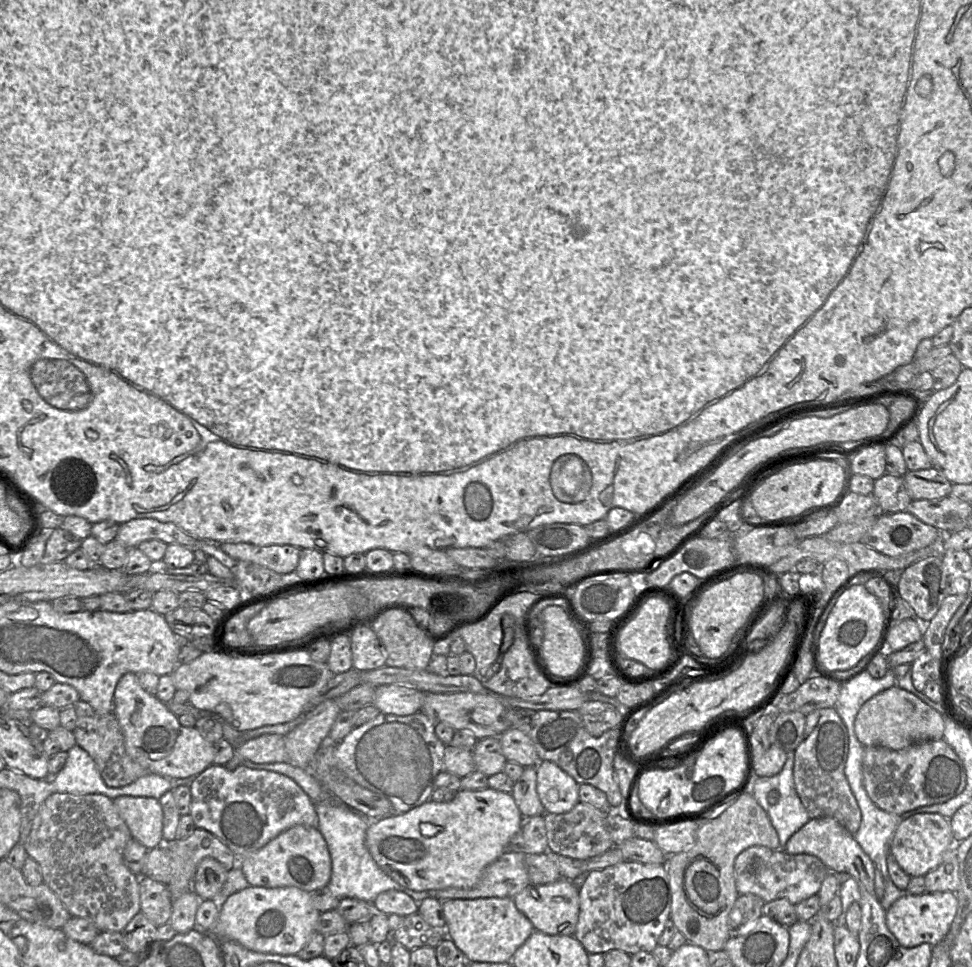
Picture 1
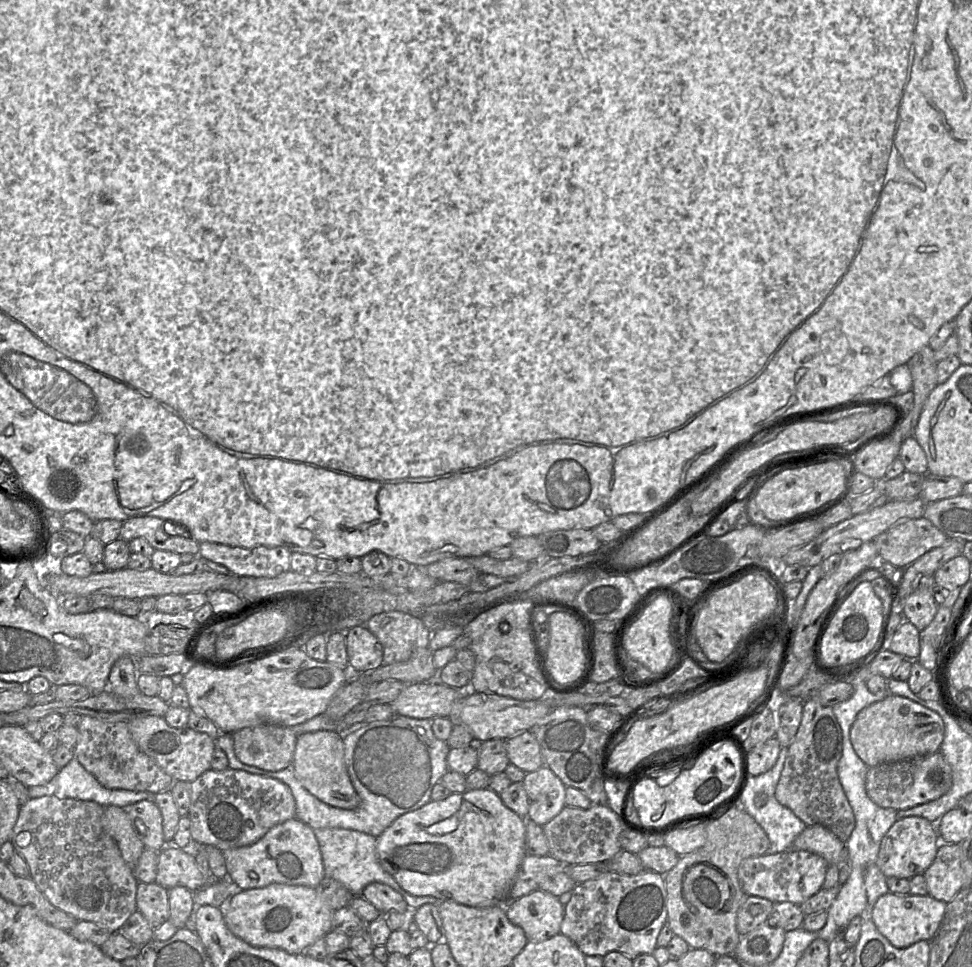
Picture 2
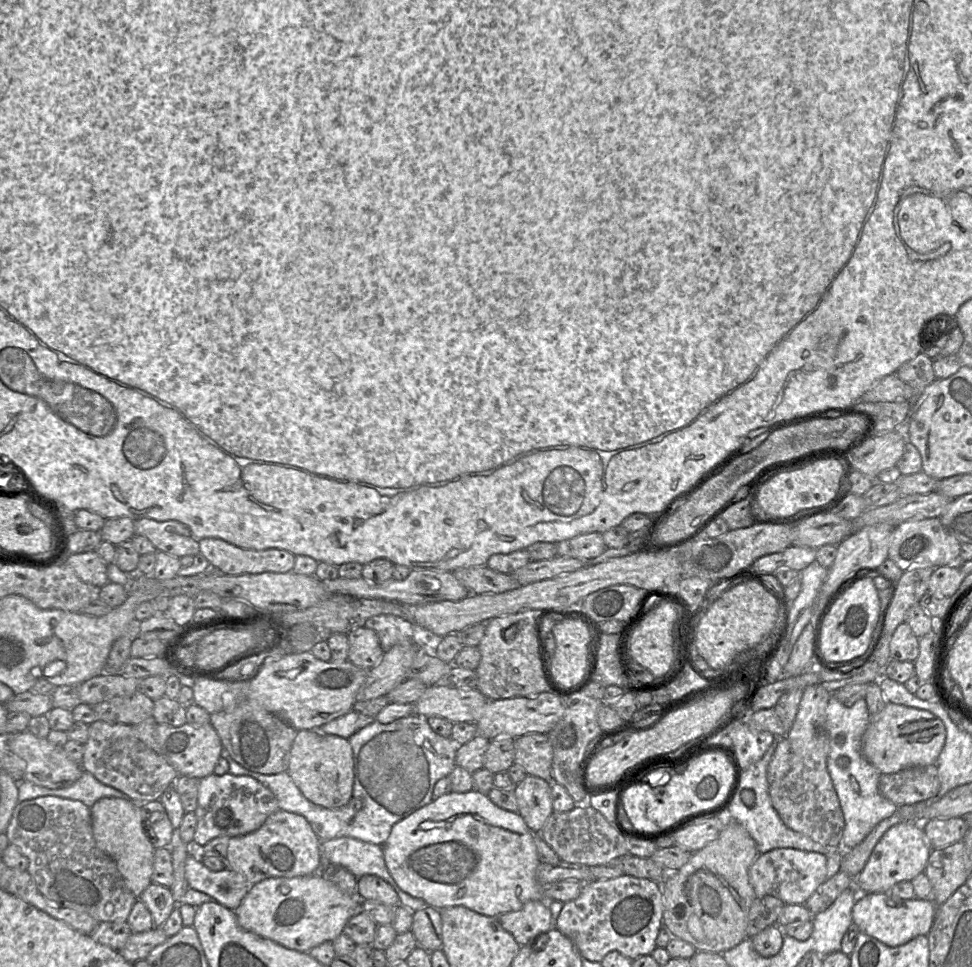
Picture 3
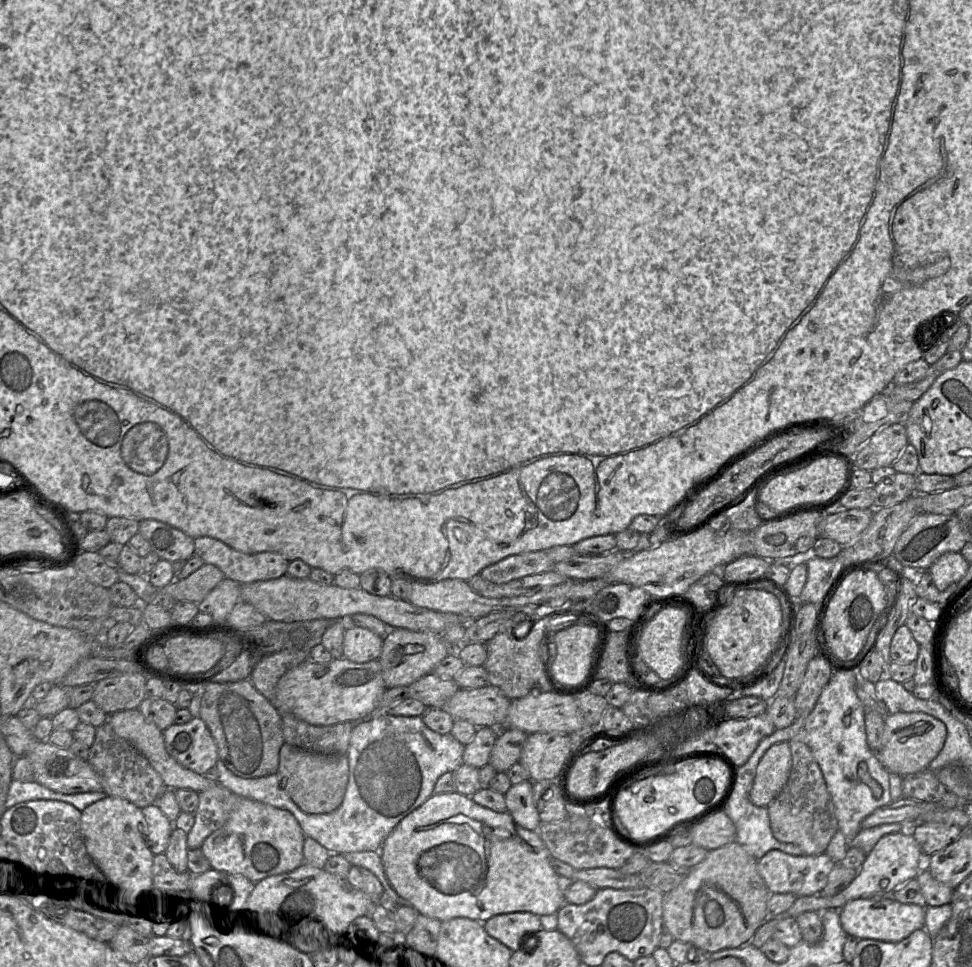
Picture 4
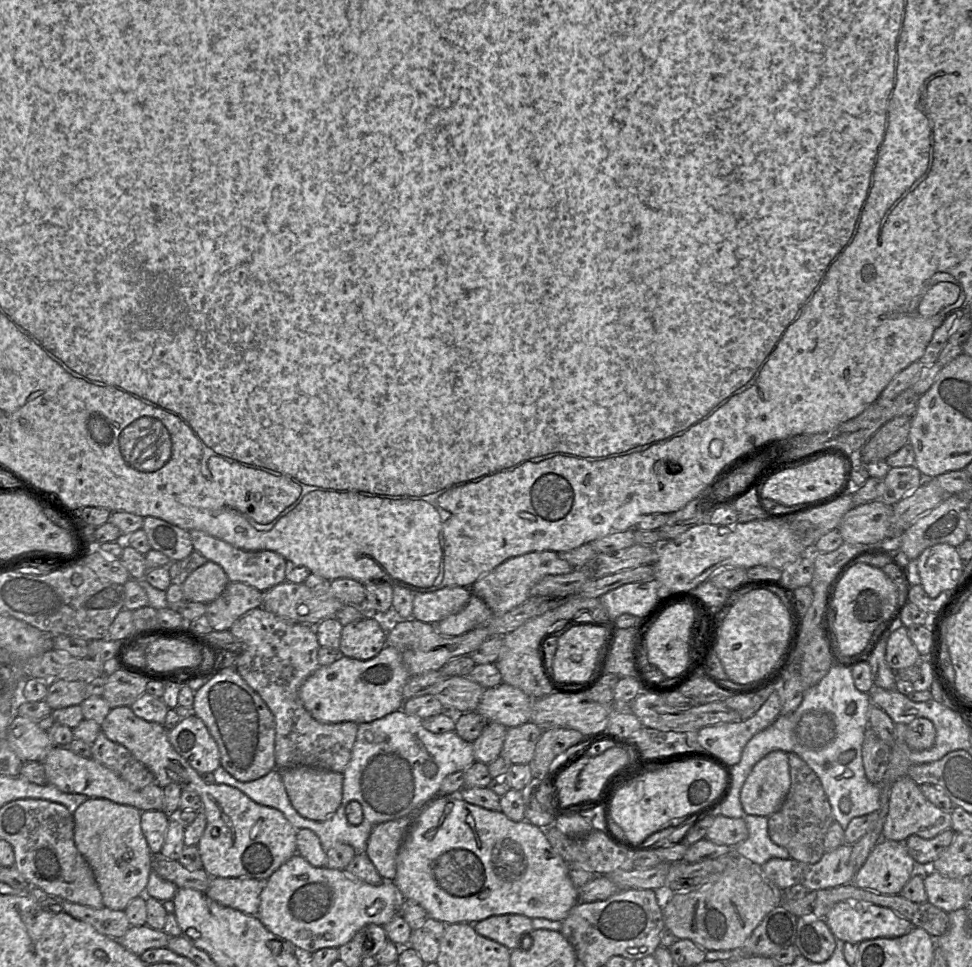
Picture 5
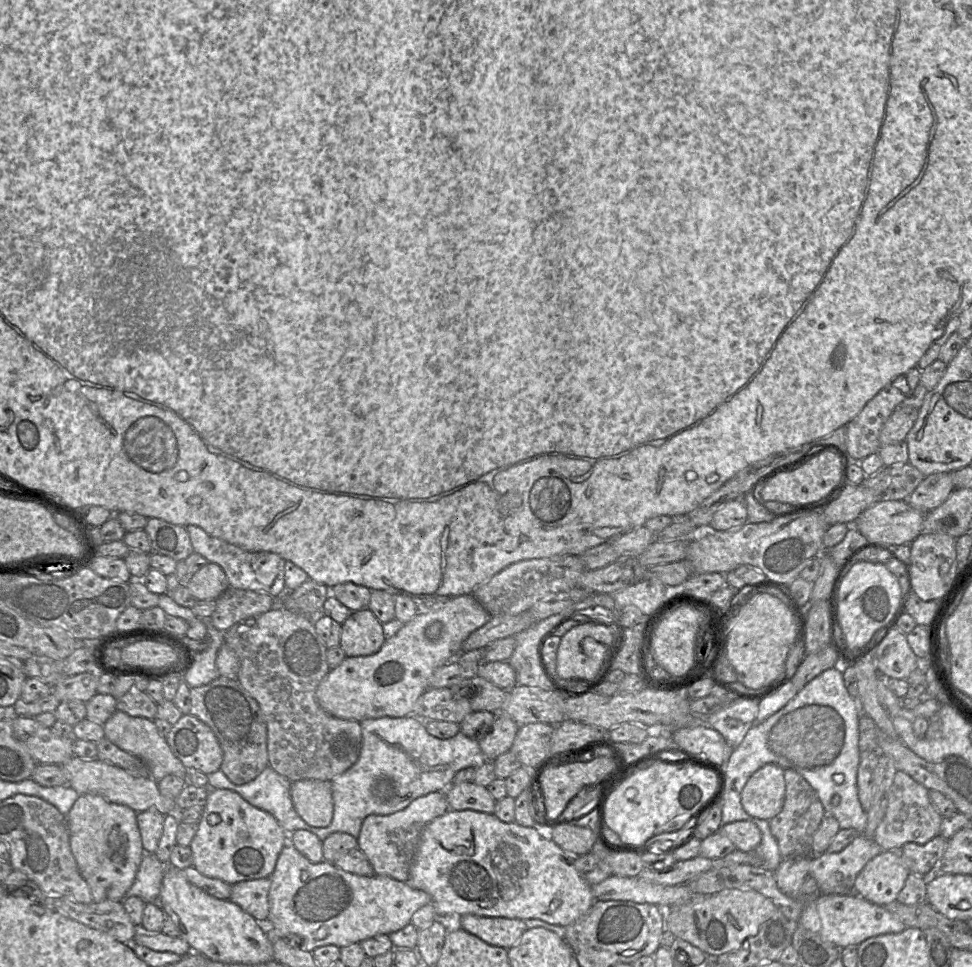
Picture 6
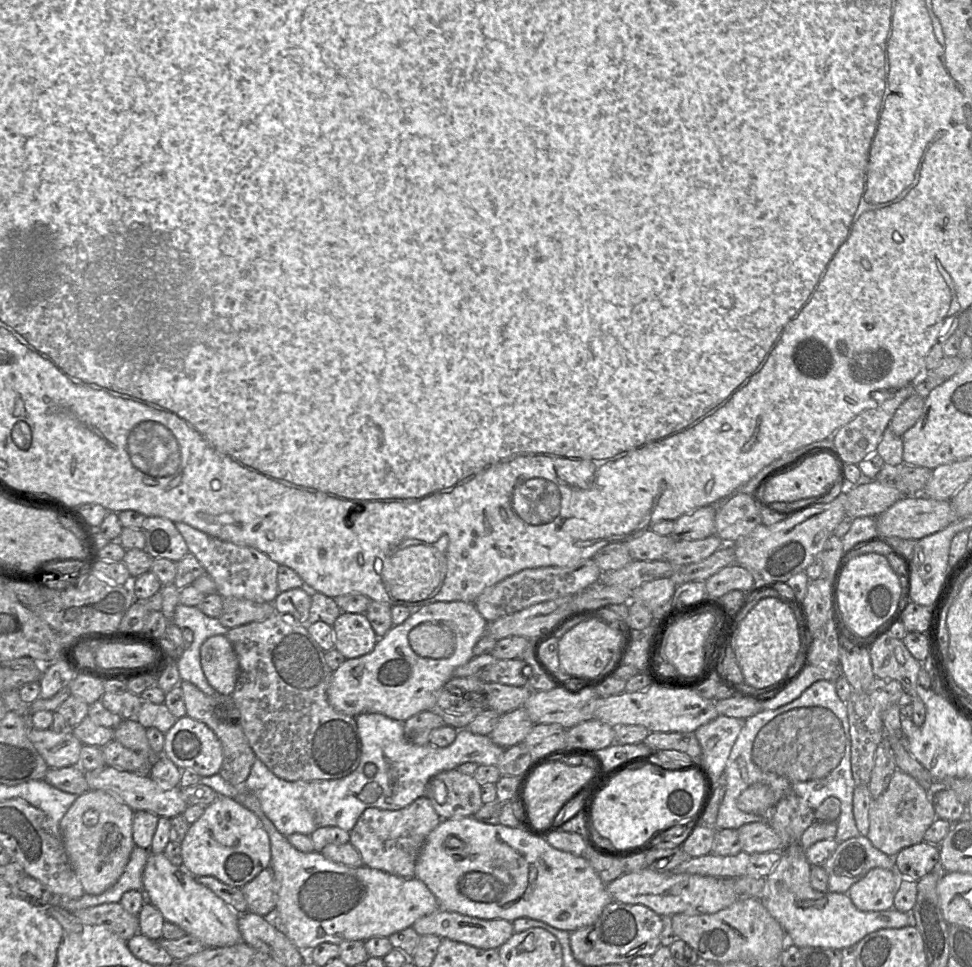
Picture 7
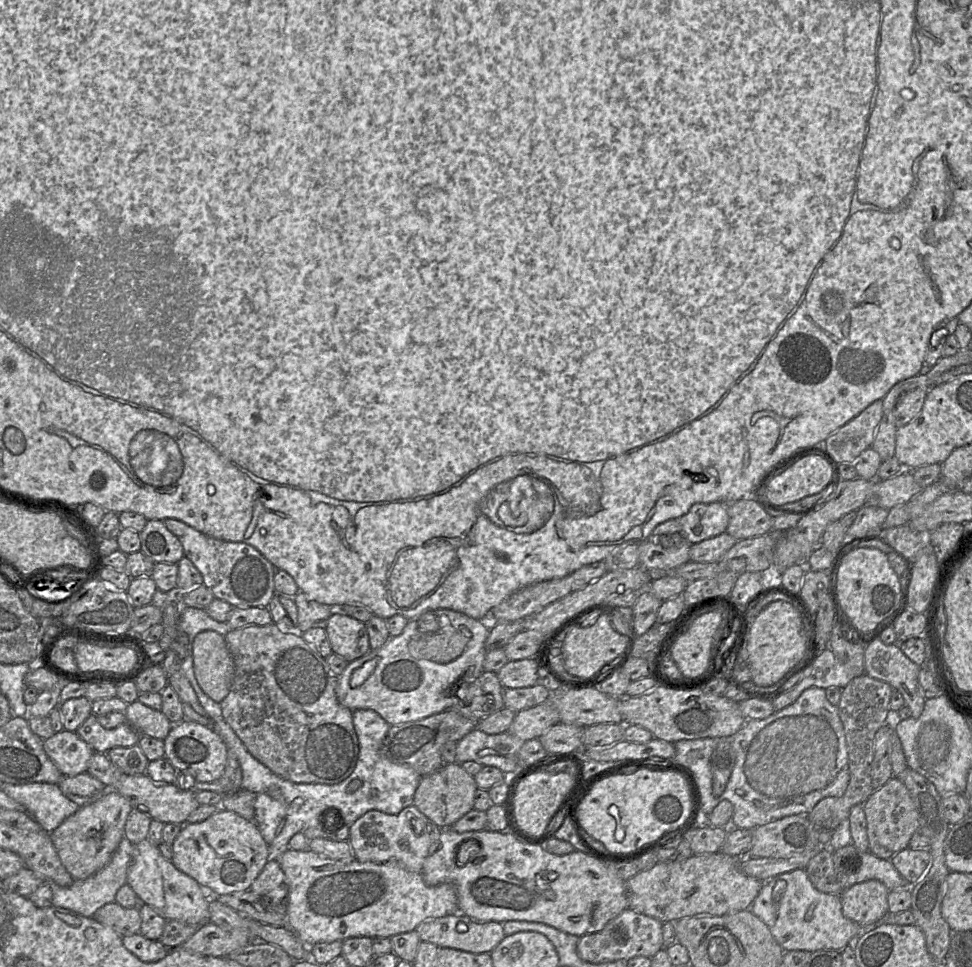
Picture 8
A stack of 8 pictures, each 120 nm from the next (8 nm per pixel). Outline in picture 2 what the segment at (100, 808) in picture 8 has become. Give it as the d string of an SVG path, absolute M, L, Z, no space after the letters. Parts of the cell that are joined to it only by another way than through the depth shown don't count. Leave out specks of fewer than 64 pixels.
M118 806L104 807L102 827L115 840L123 859L134 870L145 845L128 813Z

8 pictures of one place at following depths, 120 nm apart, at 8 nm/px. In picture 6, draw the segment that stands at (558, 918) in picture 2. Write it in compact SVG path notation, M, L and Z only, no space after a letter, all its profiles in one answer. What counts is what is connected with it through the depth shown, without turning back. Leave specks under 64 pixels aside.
M472 914L457 918L462 929L489 945L506 949L515 945L528 929L523 920L504 917L484 917Z

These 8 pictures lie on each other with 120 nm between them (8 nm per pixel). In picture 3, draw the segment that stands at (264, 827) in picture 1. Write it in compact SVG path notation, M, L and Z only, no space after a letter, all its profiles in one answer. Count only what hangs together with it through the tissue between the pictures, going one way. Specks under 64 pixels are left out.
M230 773L217 776L211 774L199 780L198 804L195 810L197 826L193 842L200 846L221 836L241 836L254 832L265 820L279 810L273 792L258 780Z

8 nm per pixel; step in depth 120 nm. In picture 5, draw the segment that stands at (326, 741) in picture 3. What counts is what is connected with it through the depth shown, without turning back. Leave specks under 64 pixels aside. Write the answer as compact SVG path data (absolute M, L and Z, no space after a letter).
M298 766L281 770L281 777L292 806L304 818L324 821L341 804L340 772Z

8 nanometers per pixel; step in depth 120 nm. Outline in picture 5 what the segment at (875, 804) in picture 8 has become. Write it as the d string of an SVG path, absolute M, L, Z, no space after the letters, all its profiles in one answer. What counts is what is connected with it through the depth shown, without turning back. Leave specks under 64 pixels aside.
M908 775L896 780L891 786L888 814L882 830L882 839L905 842L911 835L932 839L946 829L951 829L951 813L933 805L923 795L920 786Z

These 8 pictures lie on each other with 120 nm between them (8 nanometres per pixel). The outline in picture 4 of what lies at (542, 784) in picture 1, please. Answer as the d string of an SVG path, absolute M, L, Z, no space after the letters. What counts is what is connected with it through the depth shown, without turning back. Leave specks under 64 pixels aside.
M533 781L512 785L504 796L507 812L514 821L527 830L538 831L541 821L534 805Z

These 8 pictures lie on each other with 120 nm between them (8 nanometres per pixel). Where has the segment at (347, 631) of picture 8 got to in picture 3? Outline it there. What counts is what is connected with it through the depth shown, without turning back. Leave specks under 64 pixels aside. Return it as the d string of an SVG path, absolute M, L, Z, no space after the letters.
M365 626L347 634L349 651L348 661L357 667L370 670L384 655L377 633Z

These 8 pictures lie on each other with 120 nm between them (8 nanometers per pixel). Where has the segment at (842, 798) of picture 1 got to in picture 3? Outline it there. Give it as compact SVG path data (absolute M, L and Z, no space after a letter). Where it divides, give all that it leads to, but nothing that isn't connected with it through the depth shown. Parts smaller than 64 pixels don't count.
M810 685L803 690L796 717L786 734L790 743L790 769L783 778L769 784L769 796L788 828L824 846L841 847L845 821L827 770L829 732L826 707L830 696L831 693L821 685Z

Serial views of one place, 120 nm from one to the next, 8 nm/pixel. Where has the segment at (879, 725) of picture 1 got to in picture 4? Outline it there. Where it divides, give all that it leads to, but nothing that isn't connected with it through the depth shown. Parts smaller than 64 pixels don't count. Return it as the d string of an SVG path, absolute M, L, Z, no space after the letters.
M910 712L889 714L885 718L882 748L879 761L890 773L911 776L926 770L942 750L947 736L945 724L925 713Z

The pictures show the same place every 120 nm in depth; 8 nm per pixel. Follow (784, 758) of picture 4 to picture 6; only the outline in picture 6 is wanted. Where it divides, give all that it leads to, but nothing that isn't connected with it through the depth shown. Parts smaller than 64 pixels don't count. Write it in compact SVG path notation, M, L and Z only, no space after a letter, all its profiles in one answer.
M768 763L747 780L741 791L741 805L750 816L770 820L781 811L784 797L784 769Z

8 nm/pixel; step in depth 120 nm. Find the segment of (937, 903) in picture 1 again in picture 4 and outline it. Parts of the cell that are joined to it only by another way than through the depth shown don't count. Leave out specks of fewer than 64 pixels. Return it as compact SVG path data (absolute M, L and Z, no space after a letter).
M891 896L863 897L854 899L840 910L840 923L848 936L861 939L875 939L884 942L899 942L912 932L925 927L926 907L917 904L905 904Z

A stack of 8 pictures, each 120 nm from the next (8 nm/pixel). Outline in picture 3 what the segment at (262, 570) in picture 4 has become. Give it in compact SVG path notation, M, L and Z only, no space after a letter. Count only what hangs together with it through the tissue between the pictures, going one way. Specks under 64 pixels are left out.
M219 538L198 541L199 552L210 564L210 570L225 575L285 573L293 570L295 555L277 548L244 549Z

